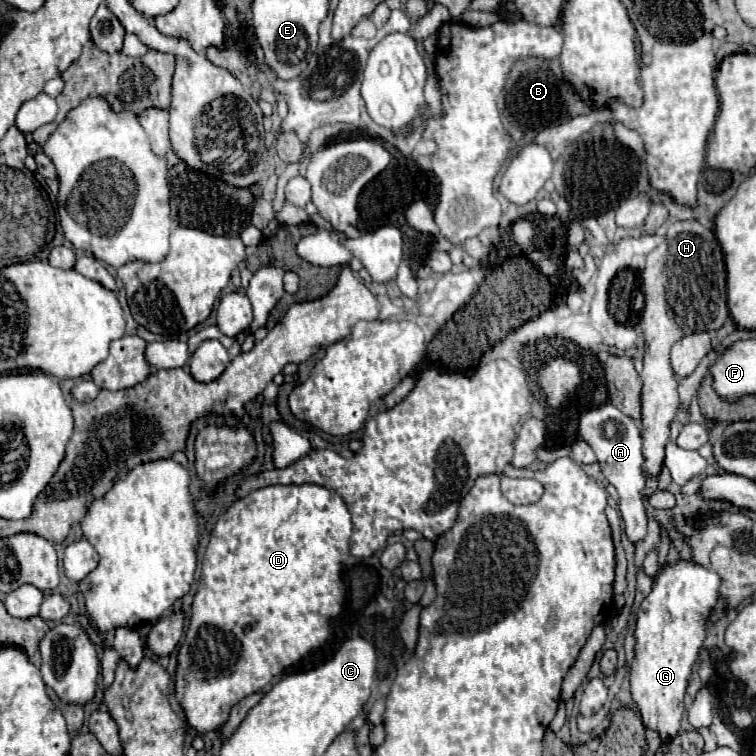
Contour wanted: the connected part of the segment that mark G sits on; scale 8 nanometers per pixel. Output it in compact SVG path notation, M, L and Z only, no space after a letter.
M681 560L675 566L661 568L651 594L643 600L637 614L637 654L631 664L631 694L641 710L643 724L659 732L663 742L679 730L687 676L697 664L705 638L705 618L719 600L719 584L721 578L717 572L697 566L691 560Z

